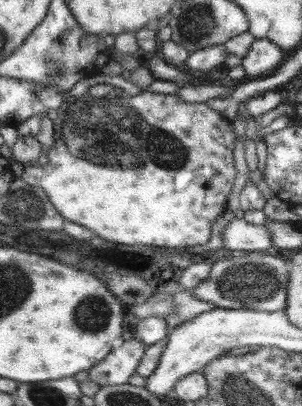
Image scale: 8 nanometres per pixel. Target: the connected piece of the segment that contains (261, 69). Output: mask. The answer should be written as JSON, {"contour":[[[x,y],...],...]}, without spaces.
{"contour":[[[255,39],[251,48],[242,58],[241,66],[245,69],[248,79],[266,77],[273,73],[282,63],[283,52],[270,40]]]}

